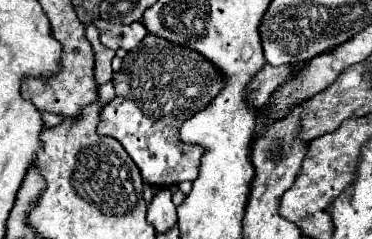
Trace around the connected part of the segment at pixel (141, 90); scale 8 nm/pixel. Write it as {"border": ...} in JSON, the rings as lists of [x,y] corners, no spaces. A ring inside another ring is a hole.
{"border":[[[148,34],[136,50],[128,52],[122,60],[122,68],[114,72],[114,88],[116,96],[112,102],[108,102],[102,112],[100,112],[100,122],[98,122],[98,134],[100,136],[112,136],[116,138],[128,156],[134,160],[134,164],[140,168],[142,178],[160,188],[168,188],[174,184],[180,184],[184,180],[194,180],[198,176],[198,166],[200,166],[200,156],[202,148],[192,146],[192,144],[182,144],[178,140],[178,128],[184,120],[188,120],[192,114],[200,112],[222,88],[222,76],[220,72],[198,52],[192,48],[184,46],[174,46],[172,42],[158,38],[154,34]]]}

